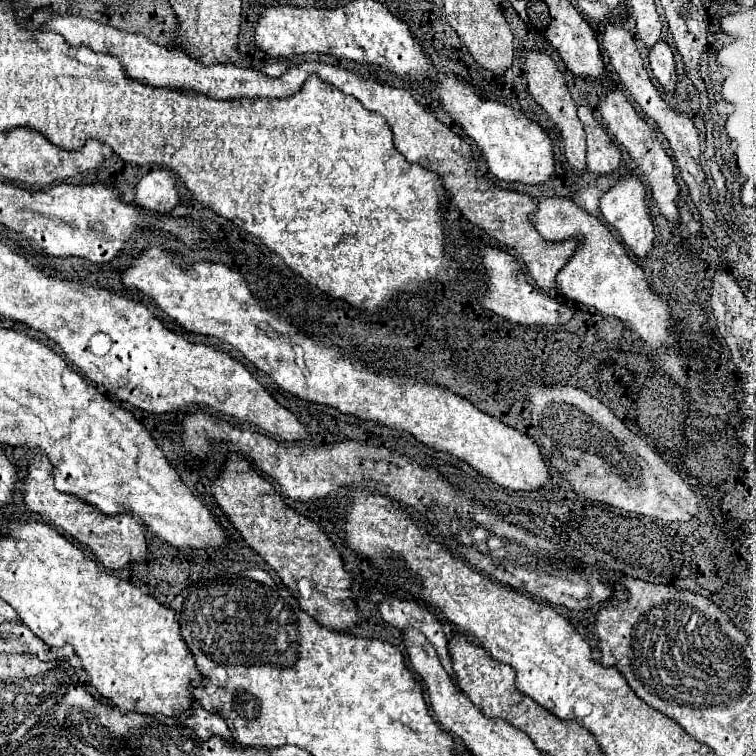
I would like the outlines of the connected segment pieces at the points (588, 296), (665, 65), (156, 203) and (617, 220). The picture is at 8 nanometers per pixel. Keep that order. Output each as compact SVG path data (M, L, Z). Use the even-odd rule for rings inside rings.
M536 197L538 209L530 213L530 221L538 229L538 233L550 243L564 243L570 239L578 239L574 255L568 259L564 269L556 277L556 291L560 297L572 299L580 305L594 307L604 317L614 315L630 325L634 333L642 337L642 341L650 345L666 347L666 337L672 335L674 345L674 319L672 309L650 289L644 271L636 261L628 255L624 245L620 245L610 229L598 221L594 215L586 213L578 205L574 205L568 197Z
M658 39L648 49L648 59L650 59L652 73L664 85L664 89L666 91L674 91L674 87L676 87L676 73L674 73L674 57L672 57L670 45L664 39Z
M156 169L150 171L146 177L142 177L136 187L134 205L154 211L154 213L170 213L178 203L178 191L176 191L176 179L164 171Z
M628 175L624 177L618 185L614 185L602 199L600 199L600 213L604 217L606 223L610 223L622 237L622 243L628 245L628 249L632 251L634 257L642 259L648 255L648 251L652 249L652 241L654 241L654 229L652 229L652 221L648 217L648 207L646 207L646 191L644 185Z

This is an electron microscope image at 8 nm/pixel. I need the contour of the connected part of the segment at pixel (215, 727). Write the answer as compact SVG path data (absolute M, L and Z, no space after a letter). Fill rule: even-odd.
M194 703L194 713L192 715L186 715L182 717L184 723L188 727L194 729L194 733L202 739L202 741L208 741L212 735L220 735L224 741L228 741L230 745L234 745L234 739L232 739L232 733L224 721L222 715L218 713L210 713L206 709L202 709L202 705Z

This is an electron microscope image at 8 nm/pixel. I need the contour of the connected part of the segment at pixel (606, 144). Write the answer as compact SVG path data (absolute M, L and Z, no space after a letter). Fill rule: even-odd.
M588 107L578 109L578 117L586 131L586 163L588 171L596 175L612 175L620 169L620 149L612 143L610 135L604 131L604 127L594 119L592 111Z

